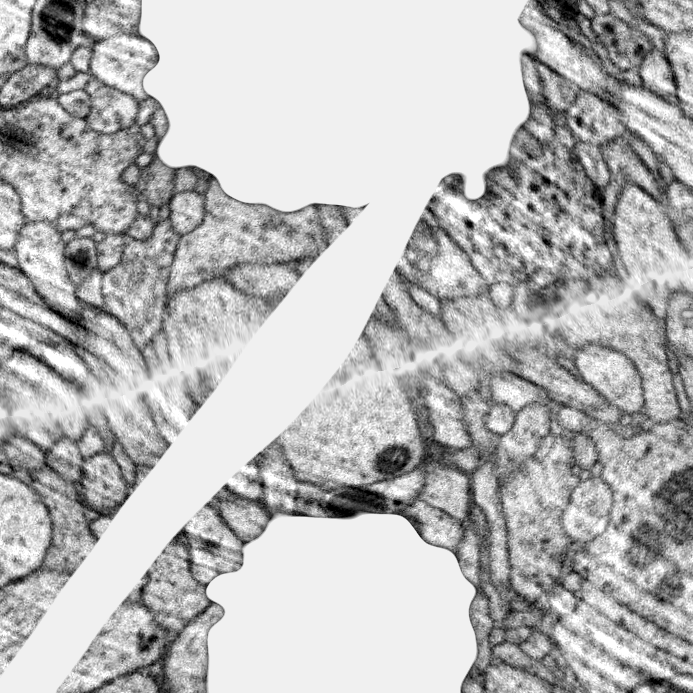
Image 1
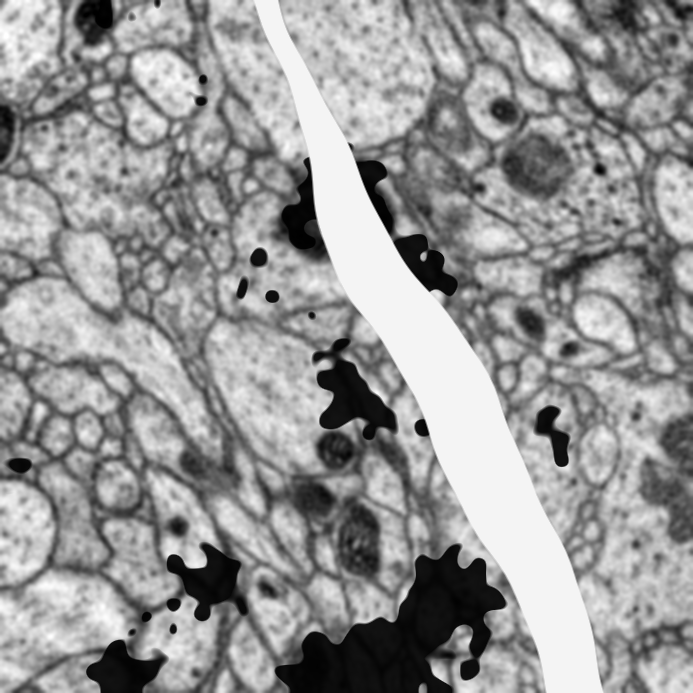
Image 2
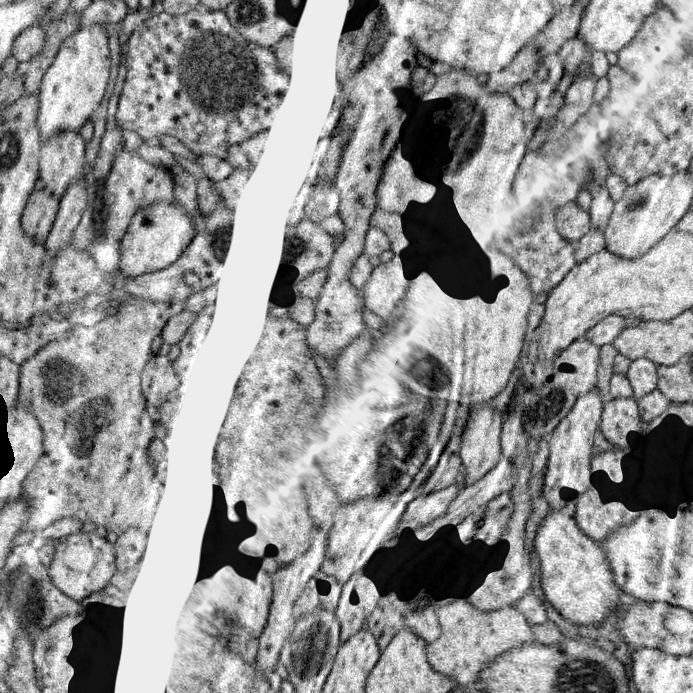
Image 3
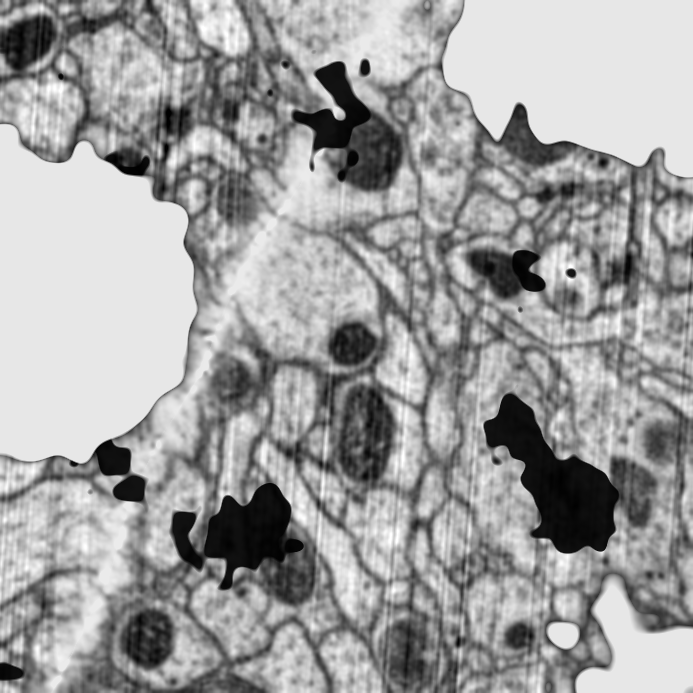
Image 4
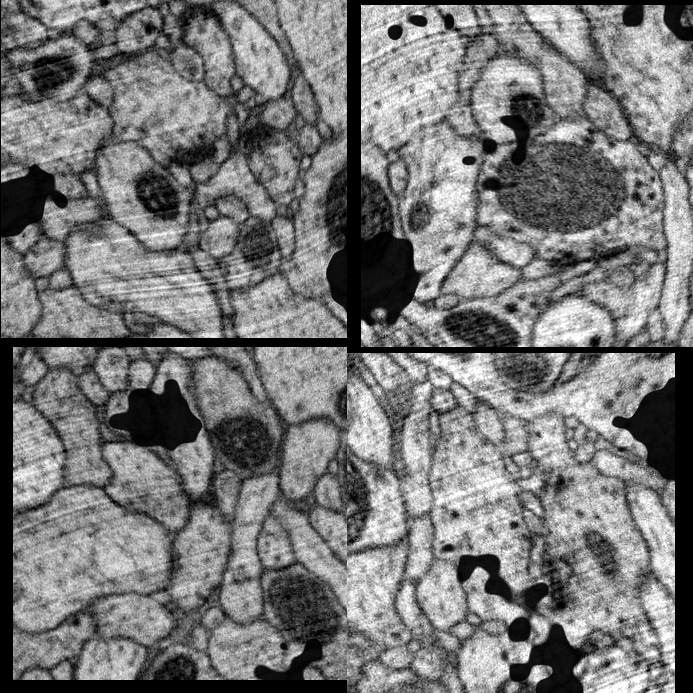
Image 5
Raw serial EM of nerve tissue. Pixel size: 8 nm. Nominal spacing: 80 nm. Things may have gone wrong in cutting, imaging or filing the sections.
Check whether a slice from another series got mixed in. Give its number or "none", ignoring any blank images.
none

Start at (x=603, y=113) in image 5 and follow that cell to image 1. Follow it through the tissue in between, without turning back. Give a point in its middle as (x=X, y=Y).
(x=540, y=124)

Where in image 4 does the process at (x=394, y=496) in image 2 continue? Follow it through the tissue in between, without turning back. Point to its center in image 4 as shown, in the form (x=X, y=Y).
(x=401, y=368)

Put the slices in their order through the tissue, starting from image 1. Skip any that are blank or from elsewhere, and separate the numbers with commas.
1, 2, 3, 4, 5

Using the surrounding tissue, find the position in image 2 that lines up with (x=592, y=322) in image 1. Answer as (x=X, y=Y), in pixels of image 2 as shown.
(x=598, y=284)

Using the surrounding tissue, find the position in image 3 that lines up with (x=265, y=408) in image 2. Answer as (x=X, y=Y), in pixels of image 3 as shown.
(x=480, y=341)

